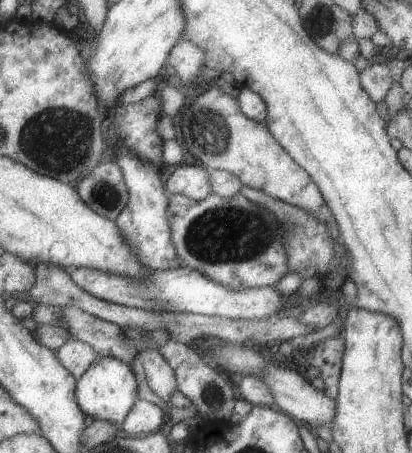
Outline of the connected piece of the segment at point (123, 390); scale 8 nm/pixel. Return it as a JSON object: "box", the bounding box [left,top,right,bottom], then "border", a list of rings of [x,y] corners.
{"box":[77,355,138,426],"border":[[[98,355],[97,360],[77,382],[77,399],[82,411],[95,420],[110,421],[124,426],[138,398],[138,380],[132,366],[114,356]]]}

